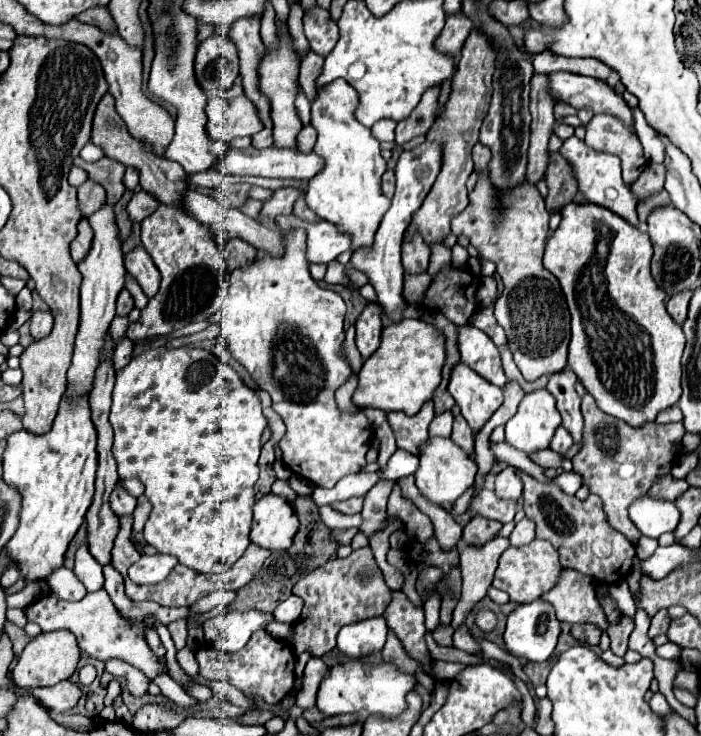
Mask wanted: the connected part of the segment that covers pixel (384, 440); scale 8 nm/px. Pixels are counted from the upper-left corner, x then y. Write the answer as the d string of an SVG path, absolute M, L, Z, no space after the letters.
M384 422L382 426L376 428L376 438L380 442L380 456L378 456L378 464L380 464L380 470L386 466L388 458L396 452L396 440L394 440L394 432L390 428L388 422Z

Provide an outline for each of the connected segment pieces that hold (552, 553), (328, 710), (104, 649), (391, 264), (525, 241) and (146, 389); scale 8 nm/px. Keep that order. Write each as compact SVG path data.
M534 540L526 546L518 546L518 548L510 546L500 556L492 586L498 590L504 590L512 602L526 604L526 602L540 598L542 594L550 592L558 584L560 572L562 572L562 566L558 562L558 552L554 550L554 546L548 544L548 540Z
M348 660L344 664L336 664L330 668L328 678L320 684L318 690L318 710L326 716L336 714L354 714L366 710L368 714L380 714L394 718L406 710L406 694L414 690L416 678L412 674L400 672L394 664L366 664L362 660Z
M104 590L88 592L80 602L64 602L54 594L48 594L42 596L36 604L24 608L24 612L30 622L36 622L42 628L42 632L52 632L60 628L70 630L76 636L80 650L92 658L98 658L102 662L118 658L142 670L150 680L154 680L158 674L168 674L168 666L152 654L148 644L144 644L140 628L132 628L132 624L124 624L124 620L116 616L116 608L112 608L112 600L108 600L108 594Z
M424 140L424 144L420 144L418 148L400 154L398 164L396 164L396 194L392 198L392 206L388 208L388 212L384 214L384 218L380 222L374 246L354 252L352 260L350 260L354 268L362 270L370 278L370 284L374 286L378 300L382 302L386 314L394 322L402 320L402 310L406 306L404 296L402 296L404 270L402 270L402 262L400 262L400 244L402 244L406 228L412 222L414 212L420 208L424 196L430 192L440 168L442 168L442 148L440 148L438 140Z
M478 144L478 160L474 160L480 172L478 186L470 192L470 204L452 222L456 236L466 234L470 244L482 258L496 264L496 272L504 282L504 292L496 300L496 320L508 334L508 348L514 354L514 362L528 382L540 376L550 376L566 368L566 352L570 340L570 314L558 280L542 266L544 248L548 242L548 210L538 188L524 182L520 188L510 190L498 198L488 178L488 160L492 154Z
M154 348L148 350L136 358L130 360L130 364L118 372L116 376L116 386L112 392L112 412L110 412L110 424L114 428L114 458L118 462L118 476L122 480L128 478L138 478L144 486L146 486L146 496L152 502L152 512L150 518L144 526L144 540L154 546L158 552L162 554L170 554L174 558L178 558L180 564L200 572L200 574L222 574L226 570L232 568L232 564L244 554L244 550L250 546L250 526L252 526L252 506L254 506L254 484L258 480L258 456L262 450L262 442L260 436L266 428L266 418L262 414L260 408L260 398L254 390L250 390L240 376L228 368L226 364L222 364L212 352L208 350L200 350L200 348L174 348L174 350L166 350L166 348Z

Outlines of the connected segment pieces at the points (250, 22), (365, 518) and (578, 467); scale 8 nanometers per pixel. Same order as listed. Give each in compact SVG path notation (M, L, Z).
M244 18L238 20L232 30L230 38L238 48L240 58L240 76L244 96L252 100L256 112L264 124L264 128L252 136L254 148L268 148L272 146L272 118L270 118L270 100L258 88L258 66L264 58L264 44L260 40L260 18Z
M380 480L366 496L364 496L364 508L362 508L362 524L360 532L370 538L372 534L380 532L384 528L384 520L388 518L386 514L386 502L392 492L394 482L392 480Z
M582 396L582 416L584 416L584 442L580 452L572 458L572 470L582 476L582 484L588 486L590 494L602 498L602 510L608 524L624 534L632 544L638 542L640 532L628 520L628 504L636 496L644 496L656 482L658 474L668 474L674 466L674 444L680 444L684 438L684 426L678 424L646 424L644 428L628 428L622 420L616 420L600 408L596 408L592 396Z

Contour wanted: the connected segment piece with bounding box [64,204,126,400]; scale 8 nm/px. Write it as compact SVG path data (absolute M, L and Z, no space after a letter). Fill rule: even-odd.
M104 204L98 212L88 218L90 226L94 228L94 242L88 256L82 260L78 270L82 272L82 286L80 286L80 328L76 334L72 364L68 368L68 388L64 396L74 400L78 396L86 396L92 390L96 366L100 364L100 350L104 346L106 332L110 322L116 314L116 296L124 288L124 254L118 242L118 226L114 220L112 206Z

